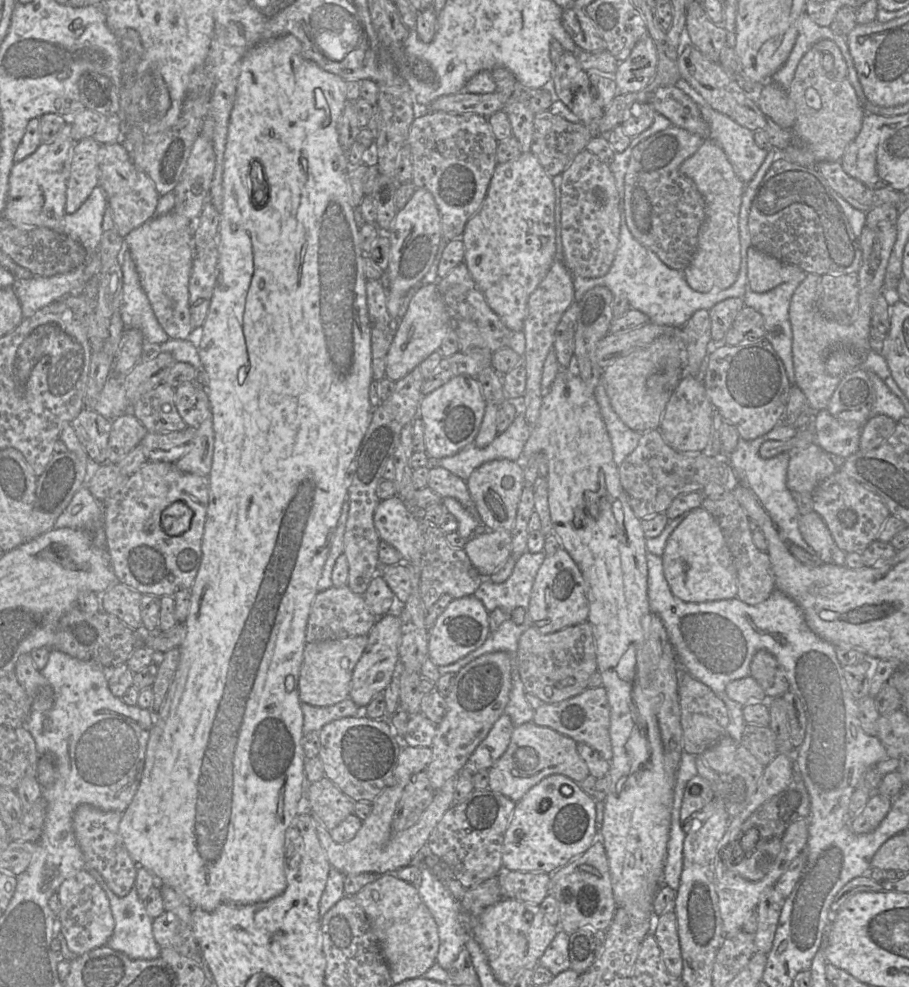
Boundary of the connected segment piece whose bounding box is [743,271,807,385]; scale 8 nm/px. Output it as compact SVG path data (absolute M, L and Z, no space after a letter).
M799 272L791 280L765 293L748 289L743 300L747 307L758 311L764 319L766 337L784 363L790 383L795 384L792 356L793 333L789 318L792 296L807 273Z

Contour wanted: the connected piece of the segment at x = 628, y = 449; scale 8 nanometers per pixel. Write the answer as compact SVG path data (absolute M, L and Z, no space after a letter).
M603 384L595 388L594 396L611 439L614 461L619 466L637 448L643 433L630 429L621 421L610 404Z

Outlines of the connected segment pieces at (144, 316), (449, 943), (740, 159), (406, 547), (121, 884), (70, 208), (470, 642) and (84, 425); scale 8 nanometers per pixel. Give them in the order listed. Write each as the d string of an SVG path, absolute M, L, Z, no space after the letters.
M126 248L122 271L121 318L125 328L138 328L145 342L162 344L170 337L158 323L147 295L141 287L131 254Z
M421 866L421 884L417 890L438 928L440 945L436 962L447 970L471 936L471 929L467 924L467 914L462 911L460 901L453 897L442 880L426 866Z
M687 89L691 98L700 108L710 129L710 139L716 141L725 152L735 173L747 185L759 170L768 155L754 139L754 132L712 108L693 89Z
M399 496L380 500L373 521L380 539L399 551L402 562L421 563L425 546L422 525Z
M81 804L73 814L73 828L86 865L97 870L108 887L119 897L128 895L136 883L138 865L131 858L119 832L122 814L103 811L89 804Z
M92 137L75 142L67 180L65 212L72 214L99 183L100 144Z
M475 595L453 599L429 630L428 656L436 666L453 664L479 648L489 634L489 612Z
M83 408L71 422L79 441L88 454L92 465L107 463L106 448L112 420L106 419L93 409Z

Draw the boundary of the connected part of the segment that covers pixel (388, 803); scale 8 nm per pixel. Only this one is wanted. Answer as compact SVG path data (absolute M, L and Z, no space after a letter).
M402 747L397 766L393 772L393 777L388 778L387 786L372 802L370 815L363 820L361 828L349 842L336 843L332 839L330 831L326 829L320 818L316 814L311 814L318 838L325 850L331 867L337 869L344 875L357 875L364 872L383 875L389 872L395 872L410 864L424 865L424 855L422 853L426 849L431 832L442 819L445 812L452 806L457 776L447 780L443 786L436 791L433 801L423 812L415 825L403 832L393 834L392 821L397 803L402 796L405 786L409 783L414 774L425 771L431 760L431 747Z

